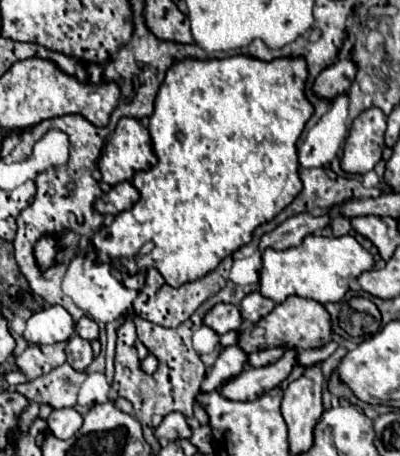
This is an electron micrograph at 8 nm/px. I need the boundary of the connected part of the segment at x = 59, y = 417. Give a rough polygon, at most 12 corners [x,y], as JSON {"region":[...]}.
{"region":[[73,407],[53,409],[47,427],[57,439],[73,437],[83,417]]}

